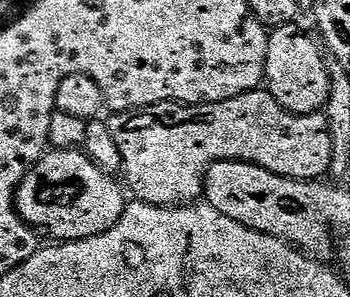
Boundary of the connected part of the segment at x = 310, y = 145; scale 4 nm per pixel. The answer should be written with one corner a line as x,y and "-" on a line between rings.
259,88
232,100
203,106
184,106
180,102
161,102
145,110
118,112
109,119
112,140
120,148
121,173
126,174
125,185
137,201
153,206
184,206
203,197
206,170
213,162
251,162
273,174
299,180
318,180
334,158
334,138
325,113
293,114
280,105
269,90

